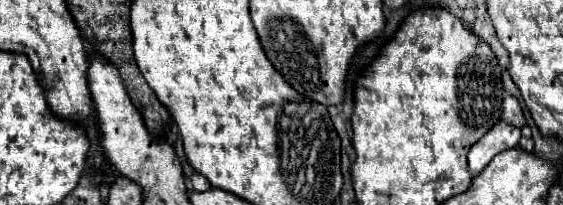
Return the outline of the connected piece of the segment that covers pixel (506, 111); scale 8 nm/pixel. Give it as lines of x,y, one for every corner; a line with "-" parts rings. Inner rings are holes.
512,96
504,98
504,102
502,102
502,120
506,120
508,124
512,124
516,128
526,126
526,118
524,118
522,108
520,108
516,98
512,98

